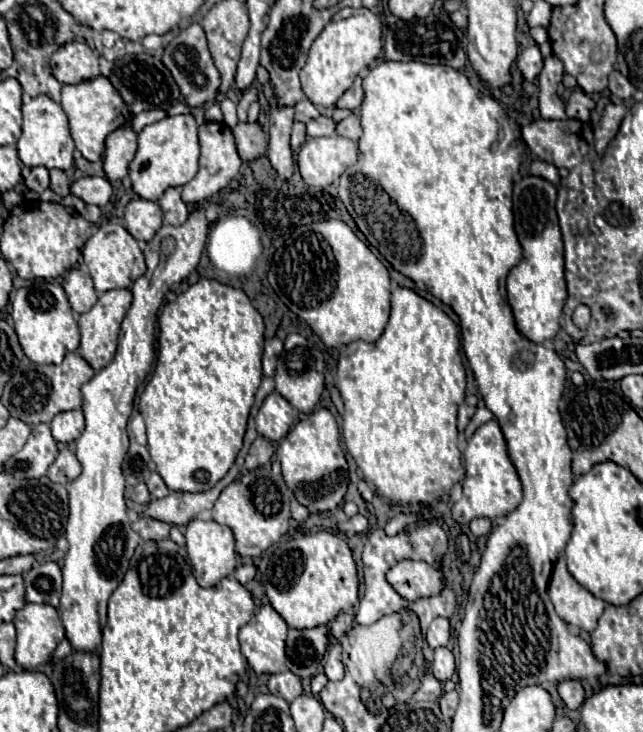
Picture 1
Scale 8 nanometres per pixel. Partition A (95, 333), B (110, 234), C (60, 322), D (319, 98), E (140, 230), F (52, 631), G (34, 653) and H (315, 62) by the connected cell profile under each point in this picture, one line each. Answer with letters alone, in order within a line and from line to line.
A
B
C
D H
E
F G

